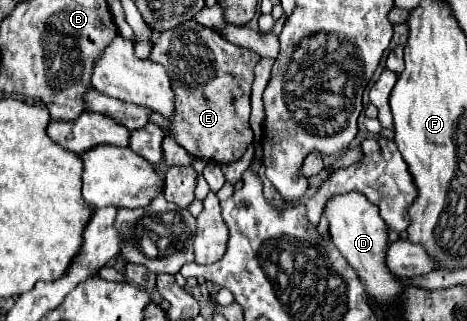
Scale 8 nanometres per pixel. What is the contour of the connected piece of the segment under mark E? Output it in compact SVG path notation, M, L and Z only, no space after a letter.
M191 18L173 30L161 32L149 58L167 70L175 94L175 114L167 118L169 132L165 136L175 138L193 158L215 164L237 162L253 140L249 124L251 84L261 56L231 44L217 30L201 26Z

